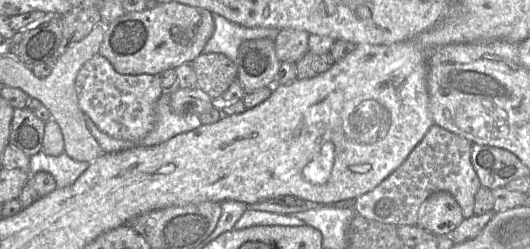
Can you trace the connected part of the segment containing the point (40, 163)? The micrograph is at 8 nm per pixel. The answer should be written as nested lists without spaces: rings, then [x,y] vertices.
[[[42,150],[29,158],[29,164],[31,176],[38,172],[48,172],[54,177],[58,189],[72,185],[90,165],[89,162],[71,159],[65,152],[49,156]]]

